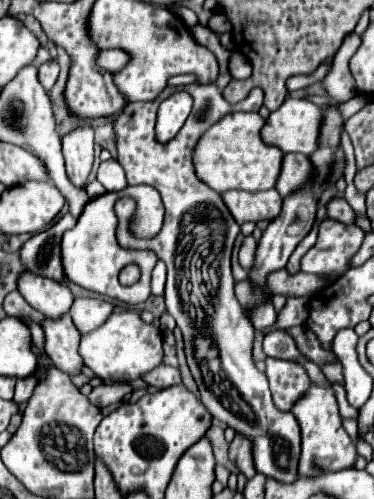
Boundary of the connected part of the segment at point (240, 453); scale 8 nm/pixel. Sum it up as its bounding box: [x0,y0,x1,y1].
[229,436,255,478]

